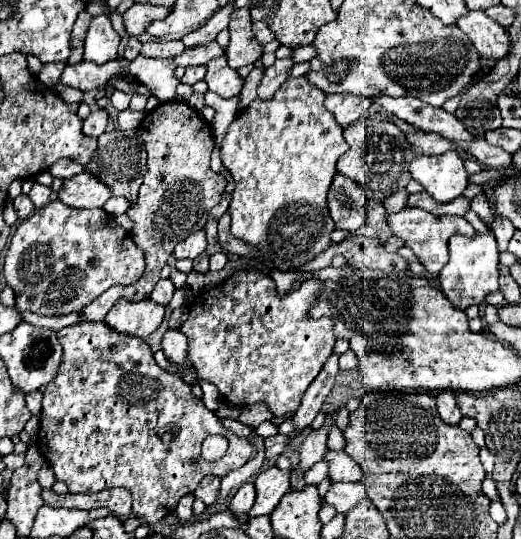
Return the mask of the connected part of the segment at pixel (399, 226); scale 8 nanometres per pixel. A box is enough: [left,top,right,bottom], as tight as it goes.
[389,209,475,275]

